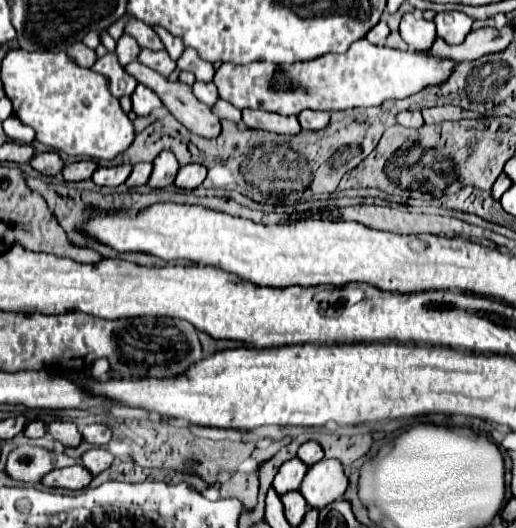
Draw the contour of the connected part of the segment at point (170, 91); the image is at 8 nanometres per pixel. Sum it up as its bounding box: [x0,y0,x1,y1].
[124,61,220,139]

